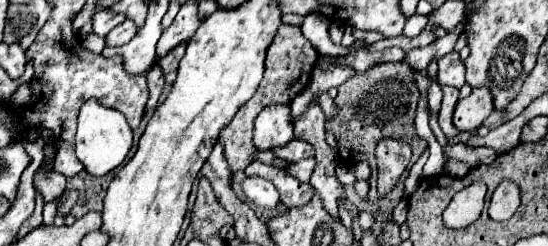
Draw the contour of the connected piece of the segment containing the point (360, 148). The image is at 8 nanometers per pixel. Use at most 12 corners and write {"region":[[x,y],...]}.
{"region":[[406,62],[376,64],[338,86],[326,120],[344,164],[384,136],[426,150],[414,130],[418,88]]}

